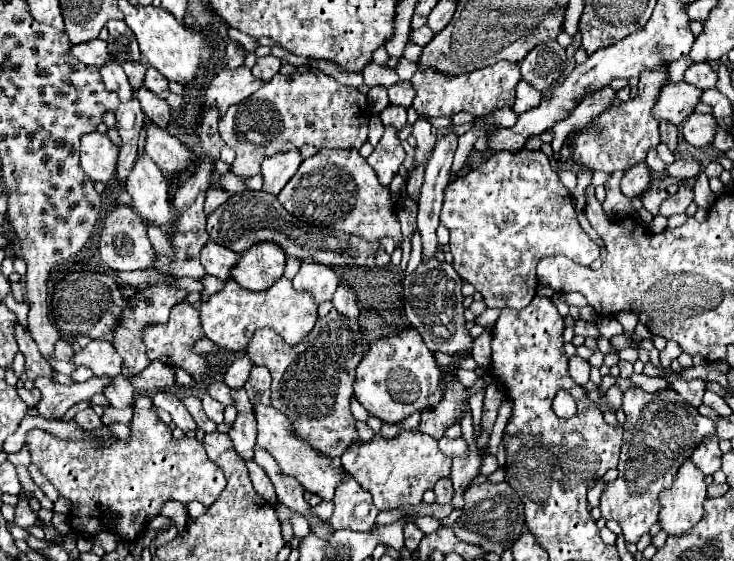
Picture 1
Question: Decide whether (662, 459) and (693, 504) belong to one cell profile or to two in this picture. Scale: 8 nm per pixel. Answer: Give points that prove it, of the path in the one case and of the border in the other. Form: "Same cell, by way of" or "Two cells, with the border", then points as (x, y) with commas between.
Two cells, with the border (658, 523), (659, 511), (661, 510), (658, 496), (661, 494), (661, 491), (669, 489), (673, 485), (677, 469), (690, 458)

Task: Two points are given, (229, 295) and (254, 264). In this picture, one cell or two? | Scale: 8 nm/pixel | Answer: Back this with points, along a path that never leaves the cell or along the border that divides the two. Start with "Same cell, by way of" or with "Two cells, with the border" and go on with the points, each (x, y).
Two cells, with the border (231, 278), (233, 278), (241, 287), (244, 287), (249, 291), (261, 292), (266, 291), (267, 289), (269, 289), (269, 287), (272, 287), (283, 276)

